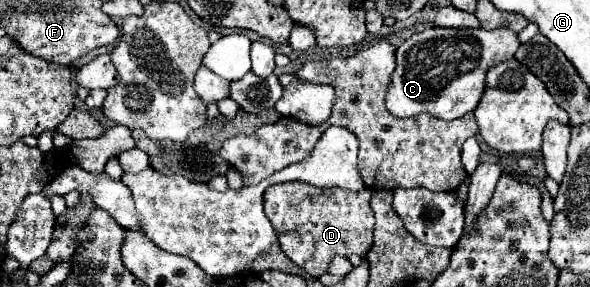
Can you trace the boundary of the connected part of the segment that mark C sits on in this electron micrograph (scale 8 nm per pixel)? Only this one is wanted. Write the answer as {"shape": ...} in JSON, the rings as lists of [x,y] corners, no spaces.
{"shape":[[[426,28],[414,36],[410,36],[396,52],[396,70],[392,74],[392,84],[388,88],[386,108],[392,110],[394,116],[408,118],[418,112],[428,112],[442,120],[454,120],[460,118],[476,108],[480,102],[480,96],[484,92],[484,78],[486,72],[496,66],[498,62],[504,62],[512,58],[518,50],[520,42],[516,34],[508,28],[496,28],[496,30],[484,30],[484,28]]]}

